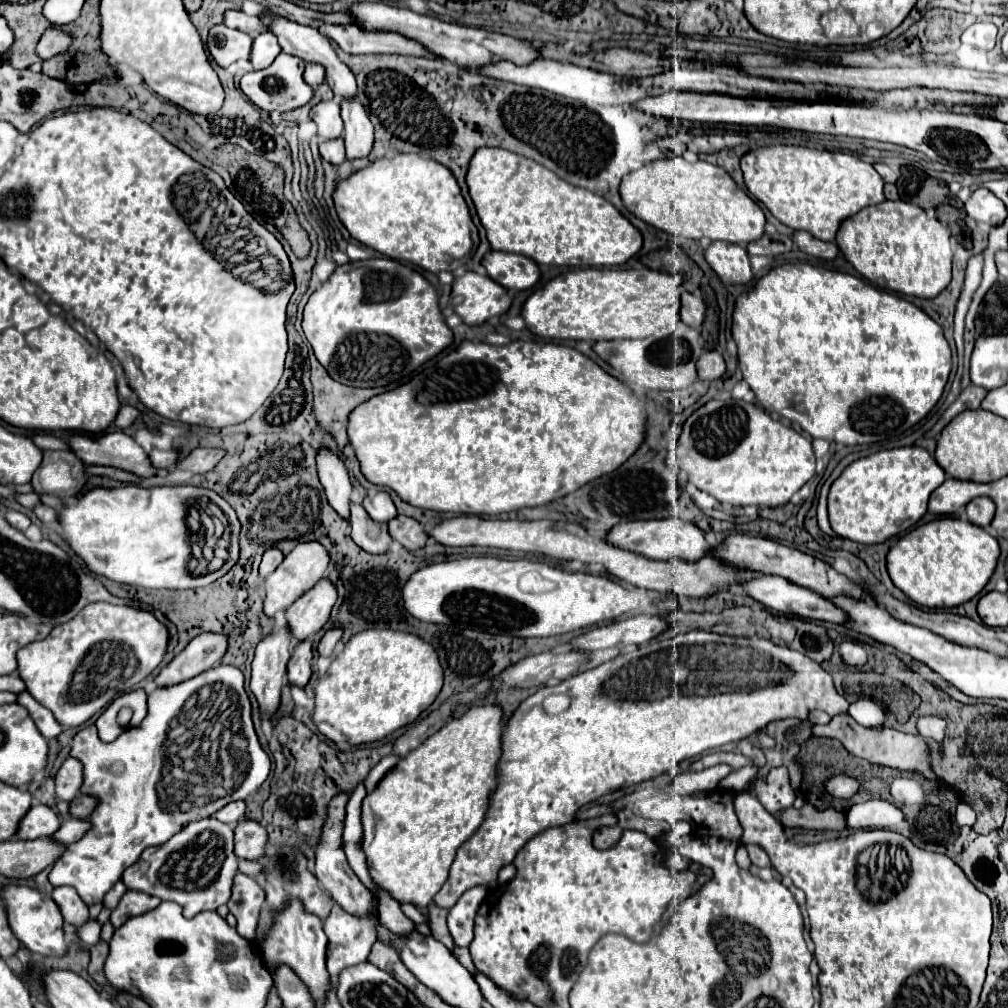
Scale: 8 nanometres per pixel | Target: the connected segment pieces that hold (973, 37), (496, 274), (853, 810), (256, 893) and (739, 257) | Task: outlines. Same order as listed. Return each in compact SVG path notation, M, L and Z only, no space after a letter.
M981 22L981 24L973 24L971 28L967 28L961 36L961 40L965 44L971 44L975 48L981 50L993 50L995 46L995 38L997 38L997 26L991 22Z
M489 250L481 264L485 266L489 278L499 282L503 288L527 290L539 280L539 266L521 254Z
M867 800L861 804L853 804L847 810L847 826L849 828L885 828L893 832L901 832L905 826L905 814L885 800Z
M237 872L233 882L233 896L227 902L227 908L237 918L237 934L247 938L249 942L255 942L263 902L265 902L263 886L251 876Z
M711 242L705 260L725 284L747 284L753 278L747 250L739 244Z

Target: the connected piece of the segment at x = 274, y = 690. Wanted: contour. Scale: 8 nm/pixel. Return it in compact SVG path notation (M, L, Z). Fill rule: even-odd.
M281 628L277 634L269 634L259 642L253 660L253 672L249 688L255 694L263 718L271 720L281 702L281 688L285 686L287 662L291 658L291 634Z

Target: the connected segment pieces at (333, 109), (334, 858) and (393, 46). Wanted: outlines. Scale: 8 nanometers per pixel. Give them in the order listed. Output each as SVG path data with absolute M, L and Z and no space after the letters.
M325 100L319 102L311 108L311 120L317 124L319 128L319 136L321 138L337 138L343 132L343 120L341 120L341 108L339 102L335 100Z
M339 794L331 800L331 806L329 806L329 816L327 816L327 822L325 822L325 828L323 828L323 836L321 836L321 842L315 850L317 854L317 862L315 862L315 876L317 880L329 890L329 894L333 896L333 900L343 908L347 910L349 914L355 914L359 918L365 918L365 916L373 916L375 914L375 898L373 894L363 886L363 882L355 876L355 872L351 870L347 858L345 858L345 852L341 848L341 832L343 832L343 818L345 818L345 804L347 804L347 794Z
M325 26L325 34L333 38L345 52L349 54L411 54L419 58L435 60L435 54L423 50L419 42L399 36L399 32L383 34L383 32L365 32L359 26Z

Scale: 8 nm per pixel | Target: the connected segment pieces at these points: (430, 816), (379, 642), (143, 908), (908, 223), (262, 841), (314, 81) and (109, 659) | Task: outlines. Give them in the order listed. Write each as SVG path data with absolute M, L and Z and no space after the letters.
M477 704L463 712L459 718L449 720L427 738L419 748L399 760L377 790L365 796L361 806L363 822L363 852L369 862L373 880L391 892L397 902L409 902L415 906L431 904L433 896L447 880L449 866L457 854L457 848L467 842L475 828L483 824L487 806L495 786L499 784L497 764L501 762L501 736L503 736L503 708L499 704Z
M371 628L351 636L345 650L331 662L325 676L319 680L315 690L315 714L313 722L319 732L333 742L349 742L351 746L361 746L369 742L379 742L393 734L395 730L413 724L421 712L425 712L443 688L443 668L433 646L427 646L419 636L397 632L389 628Z
M125 892L125 896L121 898L119 906L111 912L111 924L113 928L123 926L123 922L127 922L133 916L139 916L143 912L149 912L153 908L157 908L161 904L159 898L149 896L149 894L141 894L141 892Z
M885 200L863 208L841 222L835 244L853 268L877 288L917 298L935 298L951 282L949 228L935 217L935 210L923 210L911 202Z
M241 820L235 826L235 854L245 860L261 860L265 856L267 832L253 820Z
M307 64L303 78L305 78L305 82L307 82L311 88L317 88L317 86L321 86L323 80L325 80L325 70L323 70L323 66L319 66L319 64Z
M97 602L85 606L73 620L61 624L51 630L45 640L23 646L17 652L17 674L25 682L27 692L39 700L41 706L49 708L55 720L63 728L77 728L87 722L91 716L101 712L107 704L111 704L119 692L129 692L137 682L149 676L165 656L169 632L165 624L161 624L151 612L135 610L131 606L113 606L107 602Z

